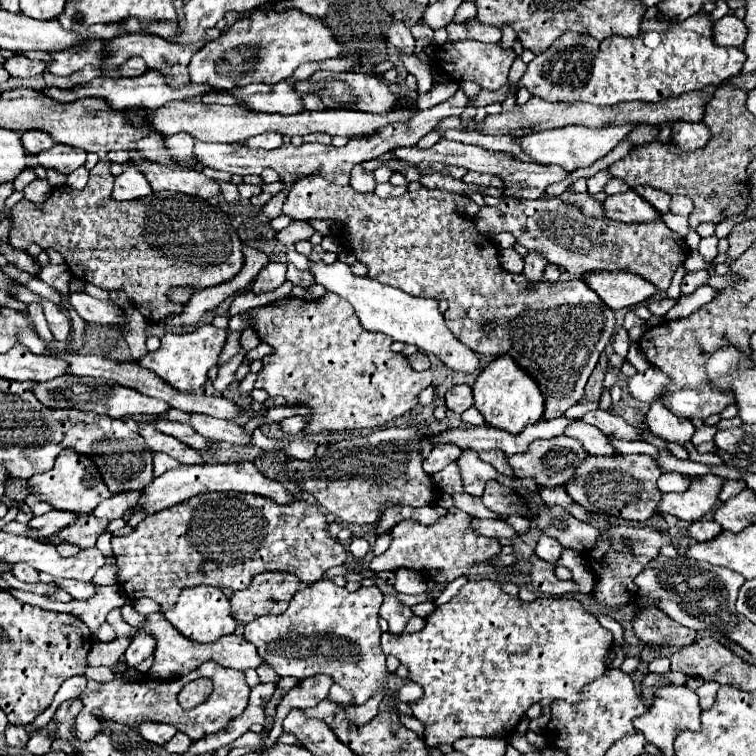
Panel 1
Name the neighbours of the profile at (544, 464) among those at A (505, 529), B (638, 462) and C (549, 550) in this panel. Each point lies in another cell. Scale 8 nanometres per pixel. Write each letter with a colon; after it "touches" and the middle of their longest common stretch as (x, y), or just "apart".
A: apart
B: touches (576, 469)
C: apart

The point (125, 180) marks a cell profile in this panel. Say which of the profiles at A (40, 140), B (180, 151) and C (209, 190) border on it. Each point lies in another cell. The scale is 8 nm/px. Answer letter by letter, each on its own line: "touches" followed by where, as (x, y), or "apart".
A: apart
B: apart
C: touches (145, 178)

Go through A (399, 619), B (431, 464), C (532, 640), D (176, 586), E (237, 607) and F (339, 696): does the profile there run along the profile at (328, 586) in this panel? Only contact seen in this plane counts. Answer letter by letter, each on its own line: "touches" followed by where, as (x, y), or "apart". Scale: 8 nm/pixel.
A: touches (380, 606)
B: apart
C: touches (420, 686)
D: touches (313, 582)
E: touches (277, 614)
F: touches (347, 689)

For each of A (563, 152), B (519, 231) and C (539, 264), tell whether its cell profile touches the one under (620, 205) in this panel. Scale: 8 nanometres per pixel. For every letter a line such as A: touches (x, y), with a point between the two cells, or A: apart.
A: apart
B: touches (631, 222)
C: apart

